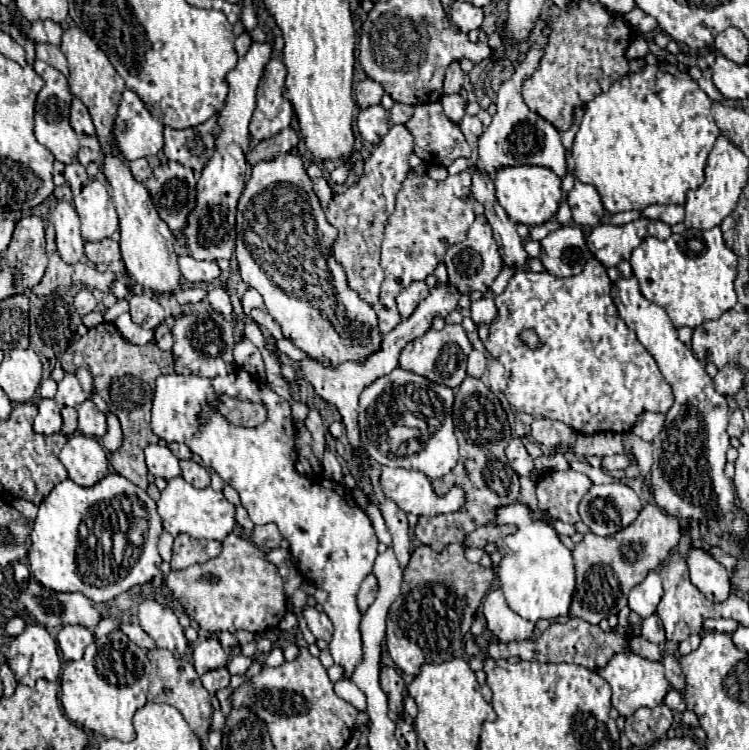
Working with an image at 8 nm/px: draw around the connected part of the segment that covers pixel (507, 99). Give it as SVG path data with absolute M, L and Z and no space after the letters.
M549 28L543 30L535 46L527 52L525 60L517 66L515 74L507 82L503 82L503 86L497 92L497 102L495 102L497 114L493 116L487 130L479 136L479 146L477 146L475 166L485 174L495 174L499 168L505 168L505 166L545 166L545 168L551 168L559 178L567 174L565 148L561 144L559 130L551 122L545 122L545 118L541 118L537 112L531 112L521 96L521 84L537 68L543 56L541 48L545 46L547 36L549 36Z

